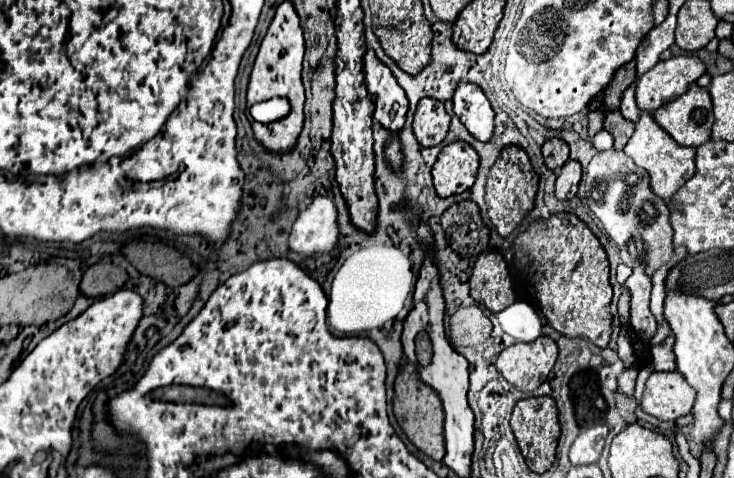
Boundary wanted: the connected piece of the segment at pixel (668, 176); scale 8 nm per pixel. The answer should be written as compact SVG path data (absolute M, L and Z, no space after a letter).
M647 111L641 113L639 121L635 123L635 133L623 151L635 161L635 165L643 167L649 173L651 189L655 191L655 195L663 197L667 203L669 203L669 197L695 173L695 149L679 145L673 137L667 135L665 129L657 125L653 115Z

